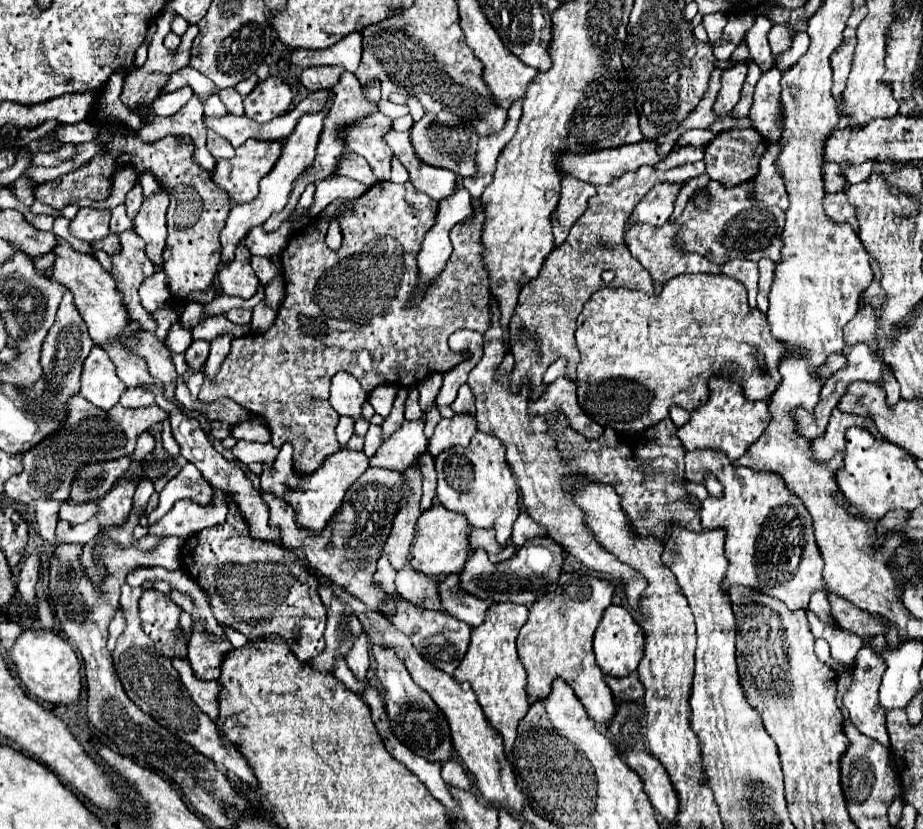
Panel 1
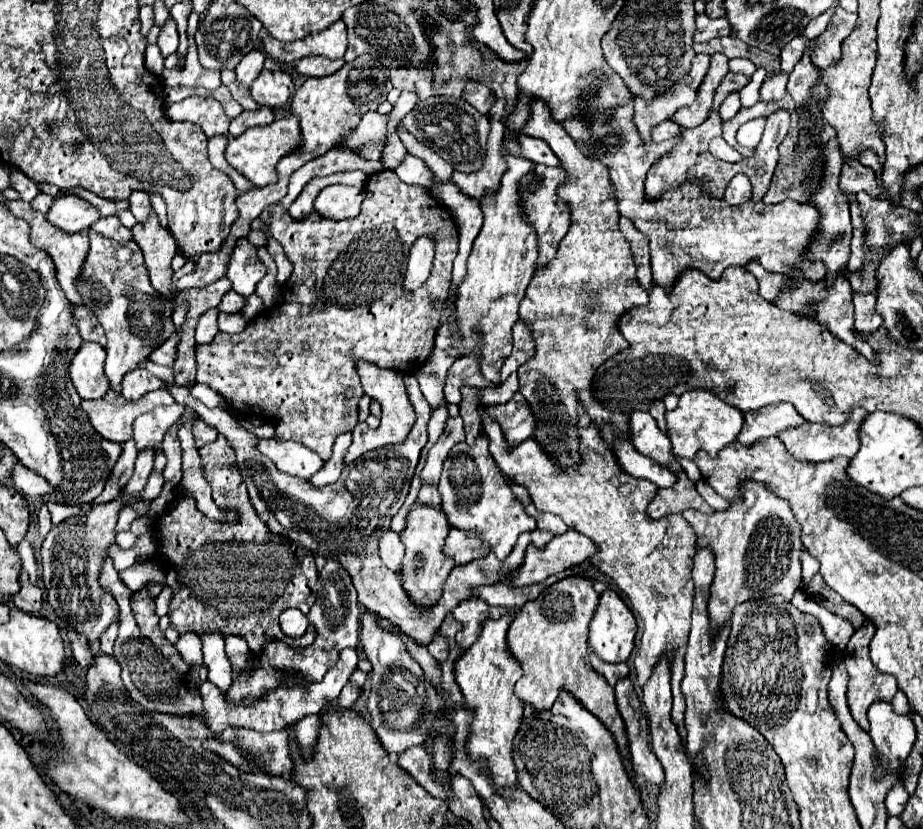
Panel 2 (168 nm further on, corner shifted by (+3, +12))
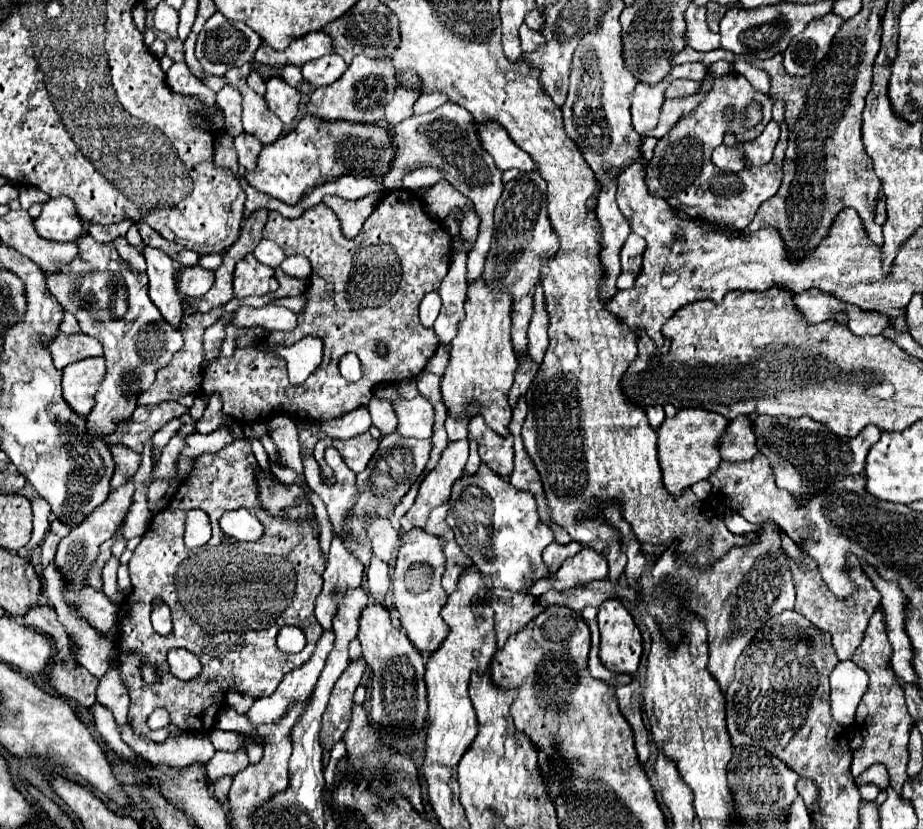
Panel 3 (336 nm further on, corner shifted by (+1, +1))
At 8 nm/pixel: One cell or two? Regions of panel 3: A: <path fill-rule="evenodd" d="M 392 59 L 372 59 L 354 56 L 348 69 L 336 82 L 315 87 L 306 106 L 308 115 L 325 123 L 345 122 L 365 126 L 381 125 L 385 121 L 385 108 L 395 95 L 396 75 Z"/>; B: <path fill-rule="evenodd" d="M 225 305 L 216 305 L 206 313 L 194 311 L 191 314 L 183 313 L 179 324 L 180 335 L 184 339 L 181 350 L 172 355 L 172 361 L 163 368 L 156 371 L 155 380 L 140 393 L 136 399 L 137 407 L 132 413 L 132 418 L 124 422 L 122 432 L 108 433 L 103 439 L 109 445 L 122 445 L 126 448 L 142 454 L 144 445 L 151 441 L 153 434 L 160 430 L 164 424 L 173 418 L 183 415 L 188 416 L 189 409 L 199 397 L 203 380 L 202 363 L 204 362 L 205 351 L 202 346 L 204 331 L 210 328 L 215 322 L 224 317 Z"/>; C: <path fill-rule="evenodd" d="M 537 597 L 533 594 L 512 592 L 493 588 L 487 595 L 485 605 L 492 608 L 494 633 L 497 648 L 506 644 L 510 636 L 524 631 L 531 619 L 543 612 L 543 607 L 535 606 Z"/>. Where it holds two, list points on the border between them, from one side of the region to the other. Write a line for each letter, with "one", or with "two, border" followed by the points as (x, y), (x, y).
A: one
B: two, border (137, 406), (174, 400), (189, 408)
C: one

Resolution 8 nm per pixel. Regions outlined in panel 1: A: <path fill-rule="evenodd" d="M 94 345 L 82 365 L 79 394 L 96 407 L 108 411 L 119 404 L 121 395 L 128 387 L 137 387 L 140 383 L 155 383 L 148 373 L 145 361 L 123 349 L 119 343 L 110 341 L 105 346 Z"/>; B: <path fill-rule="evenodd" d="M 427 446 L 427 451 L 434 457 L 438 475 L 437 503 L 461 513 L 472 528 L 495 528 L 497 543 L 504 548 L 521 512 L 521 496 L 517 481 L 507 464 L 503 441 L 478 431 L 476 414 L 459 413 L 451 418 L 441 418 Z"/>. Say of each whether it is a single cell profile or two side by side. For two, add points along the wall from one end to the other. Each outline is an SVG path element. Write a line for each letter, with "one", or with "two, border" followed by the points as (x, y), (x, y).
A: two, border (104, 346), (104, 350), (114, 362), (116, 375), (127, 387)
B: two, border (477, 429), (466, 445), (457, 444), (445, 448), (434, 458)

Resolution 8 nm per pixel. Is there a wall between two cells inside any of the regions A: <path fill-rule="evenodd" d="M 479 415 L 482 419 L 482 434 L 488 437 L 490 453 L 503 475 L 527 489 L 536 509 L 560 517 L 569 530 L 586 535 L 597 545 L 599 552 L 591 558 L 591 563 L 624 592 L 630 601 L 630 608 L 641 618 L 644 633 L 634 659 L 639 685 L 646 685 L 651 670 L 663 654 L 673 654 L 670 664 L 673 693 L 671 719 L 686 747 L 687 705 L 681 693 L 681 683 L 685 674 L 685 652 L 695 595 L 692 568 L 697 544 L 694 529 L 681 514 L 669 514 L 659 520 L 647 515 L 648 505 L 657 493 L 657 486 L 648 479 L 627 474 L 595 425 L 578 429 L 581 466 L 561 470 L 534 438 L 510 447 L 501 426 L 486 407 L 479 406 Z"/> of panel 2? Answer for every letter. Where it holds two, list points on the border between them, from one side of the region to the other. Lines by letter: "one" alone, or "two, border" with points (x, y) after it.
A: one

